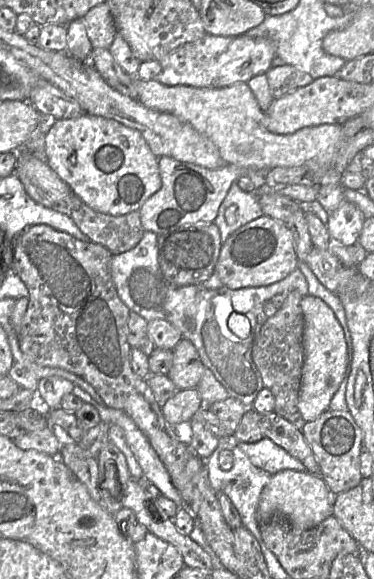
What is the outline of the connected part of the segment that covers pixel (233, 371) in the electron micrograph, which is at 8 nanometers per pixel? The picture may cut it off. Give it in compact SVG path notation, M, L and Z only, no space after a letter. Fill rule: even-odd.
M145 231L140 242L131 250L113 255L110 262L110 272L121 301L145 320L165 320L178 329L182 339L189 340L196 348L201 362L209 369L218 382L225 388L229 397L240 400L251 407L257 394L264 388L262 377L255 366L251 349L255 336L268 317L264 313L264 304L278 294L288 294L297 291L301 296L308 295L308 283L299 268L279 282L262 287L230 289L222 286L209 290L201 285L176 286L164 277L158 260L157 234Z

